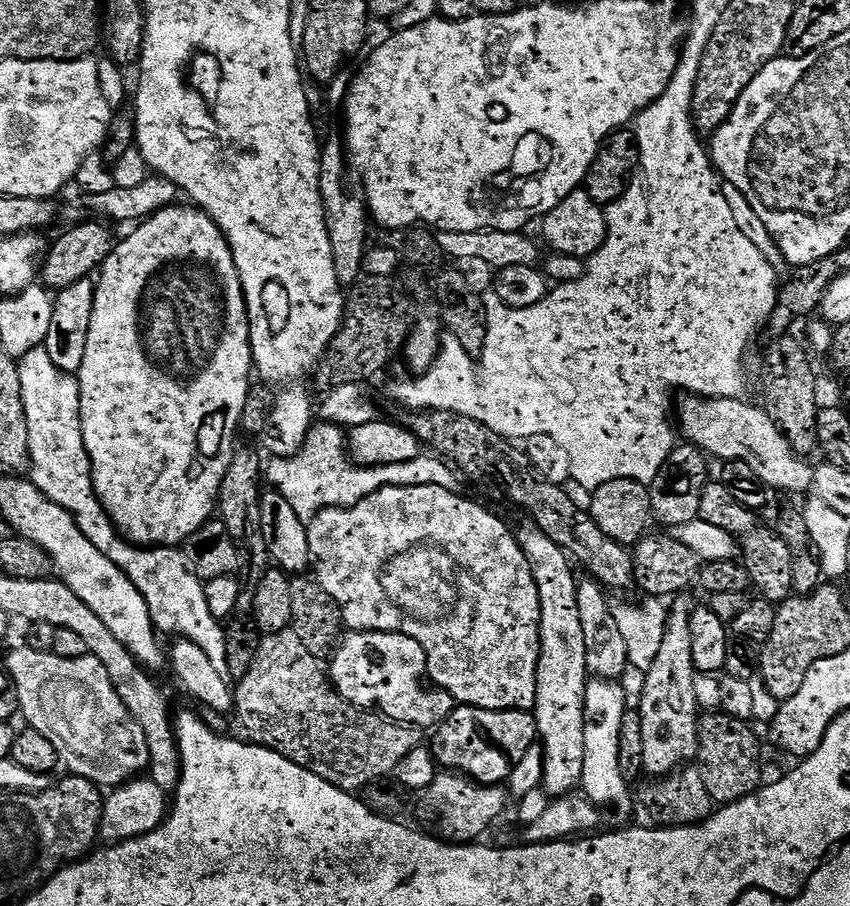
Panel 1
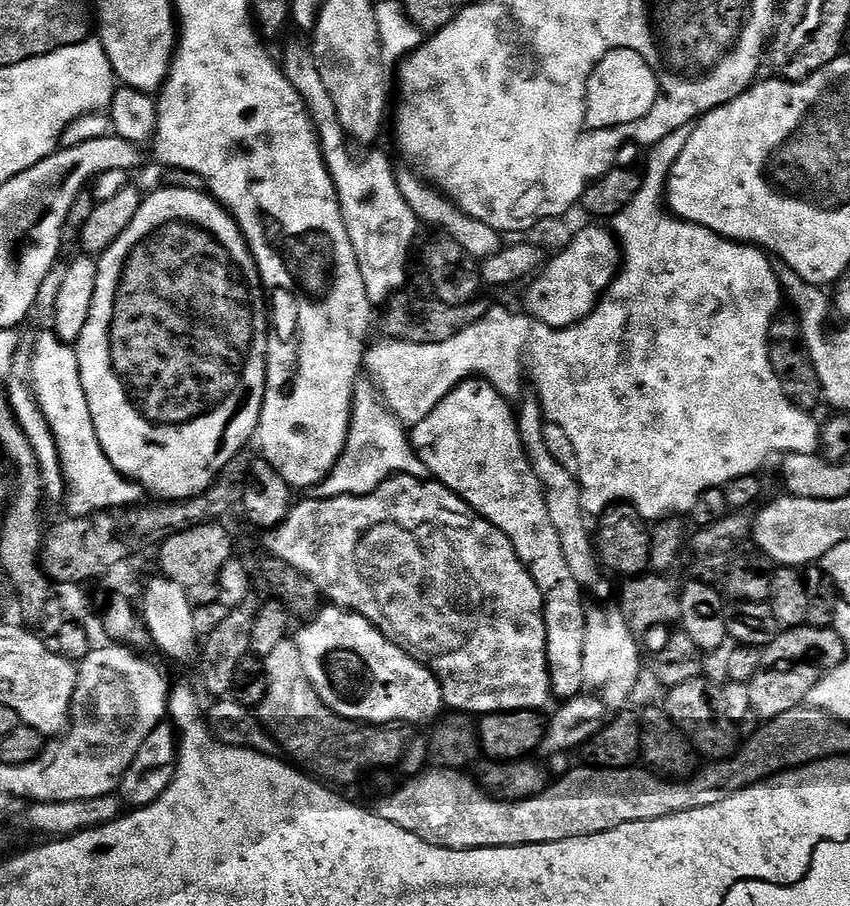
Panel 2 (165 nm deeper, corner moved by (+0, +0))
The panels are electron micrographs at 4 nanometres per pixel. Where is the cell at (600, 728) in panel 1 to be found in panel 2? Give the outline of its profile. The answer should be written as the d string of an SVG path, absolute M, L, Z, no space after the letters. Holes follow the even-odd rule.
M604 612L587 613L584 622L584 653L582 654L582 674L589 689L600 688L599 699L612 710L620 710L632 696L632 687L640 676L642 653L630 634L623 618L611 620Z

